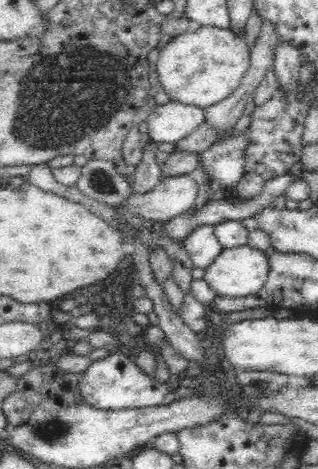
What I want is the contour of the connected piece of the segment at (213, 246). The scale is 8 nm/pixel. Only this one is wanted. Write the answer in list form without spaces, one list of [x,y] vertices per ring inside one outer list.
[[[199,225],[181,241],[195,268],[205,270],[222,253],[213,225]]]

